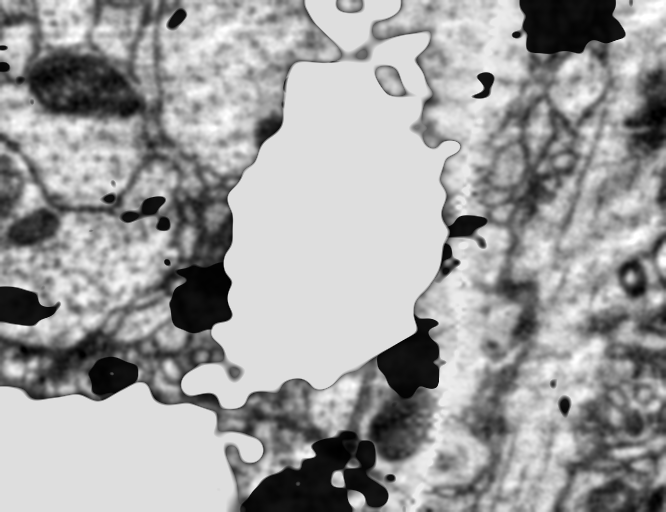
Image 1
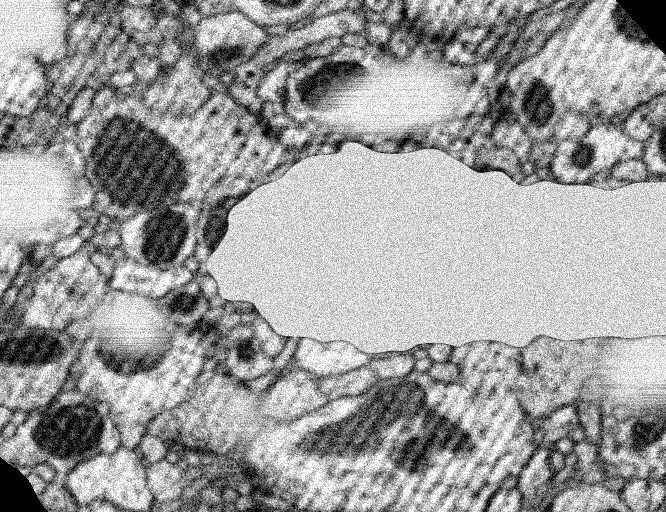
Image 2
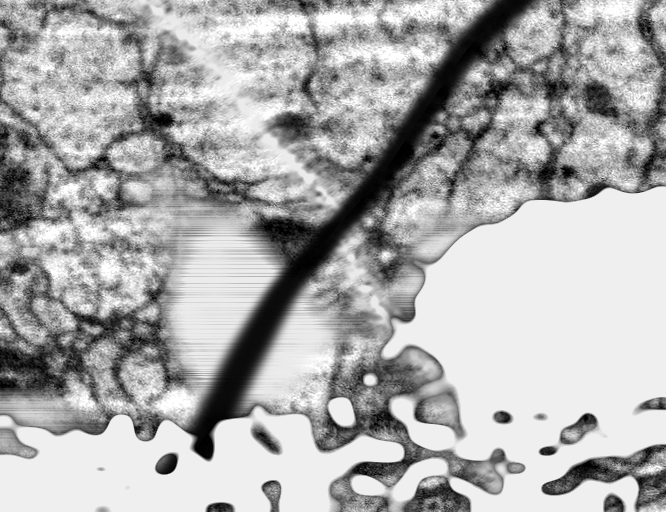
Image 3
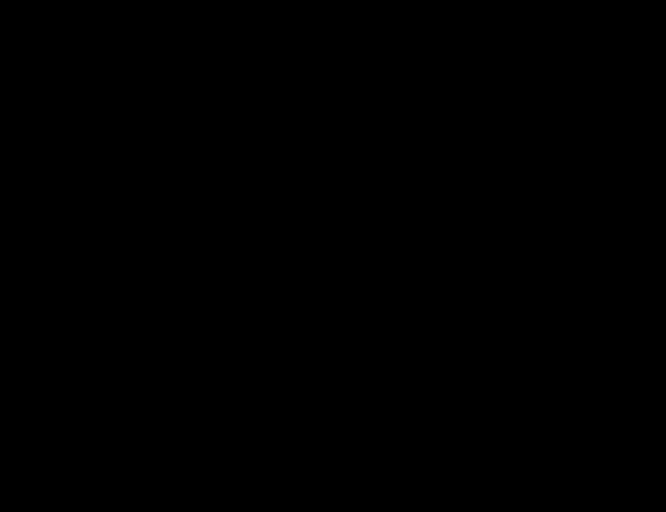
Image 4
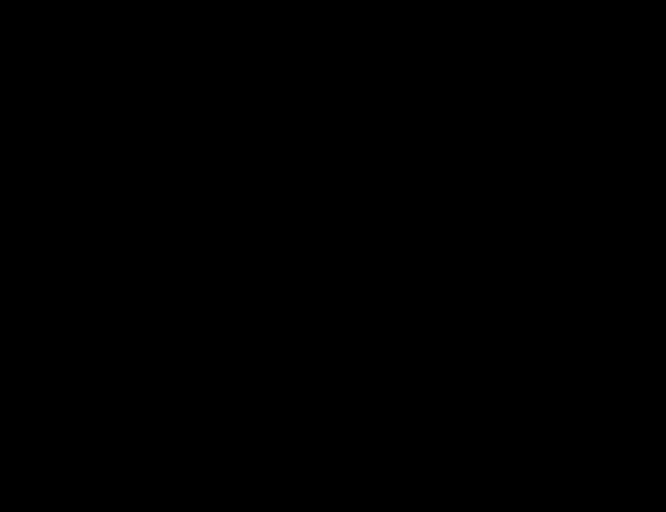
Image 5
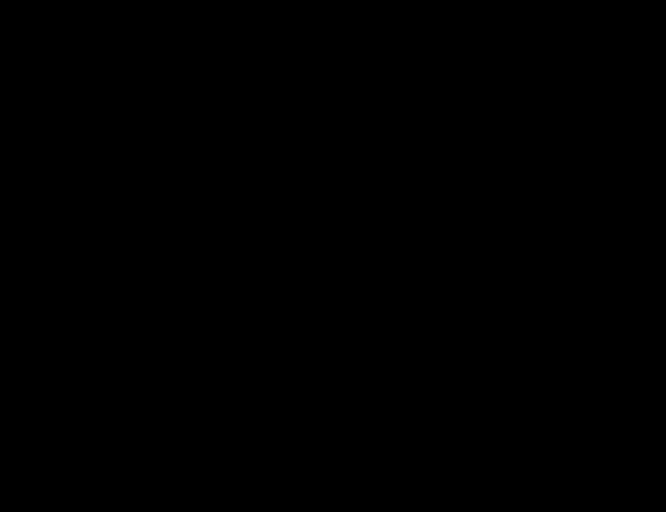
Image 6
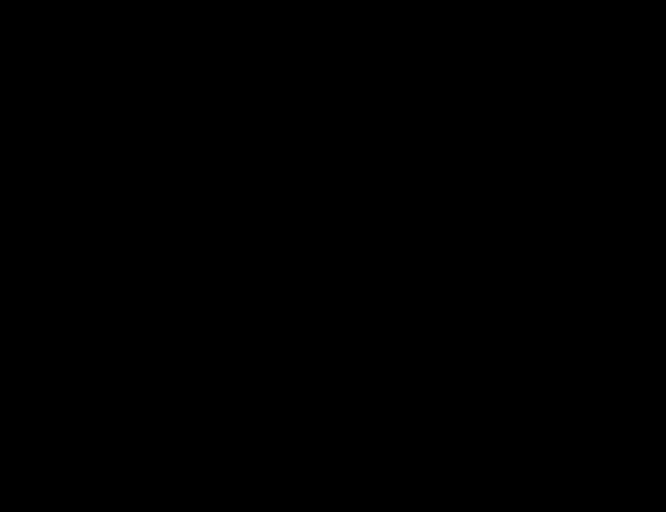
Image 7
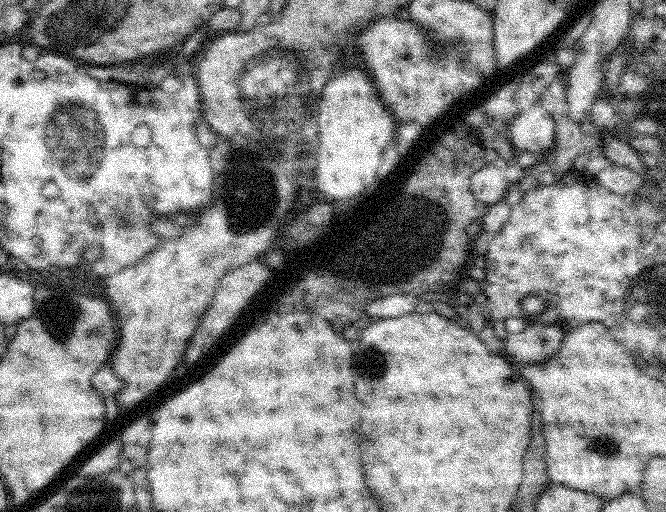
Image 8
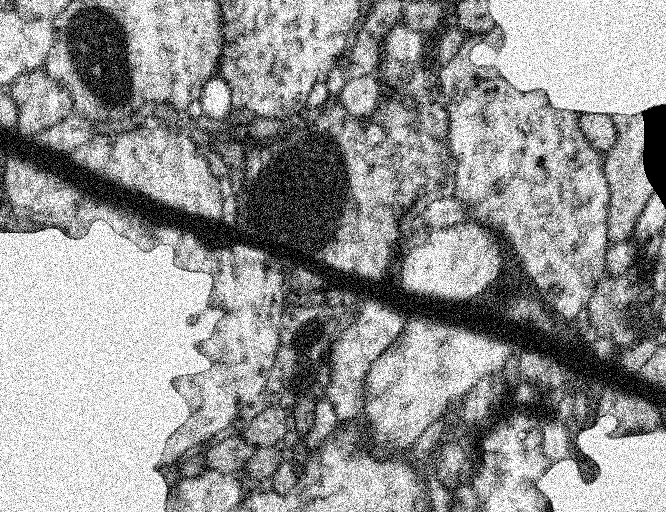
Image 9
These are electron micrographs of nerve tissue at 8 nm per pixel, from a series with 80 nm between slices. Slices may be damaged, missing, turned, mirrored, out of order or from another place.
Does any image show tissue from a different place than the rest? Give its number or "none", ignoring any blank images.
2

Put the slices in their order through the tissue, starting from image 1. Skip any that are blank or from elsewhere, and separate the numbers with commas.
1, 9, 8, 3

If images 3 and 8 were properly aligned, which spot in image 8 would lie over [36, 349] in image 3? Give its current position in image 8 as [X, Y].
[637, 153]

